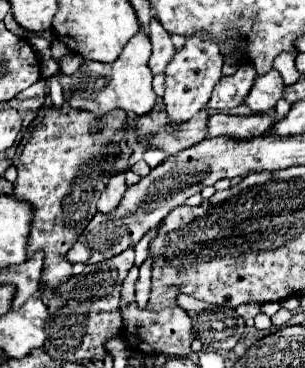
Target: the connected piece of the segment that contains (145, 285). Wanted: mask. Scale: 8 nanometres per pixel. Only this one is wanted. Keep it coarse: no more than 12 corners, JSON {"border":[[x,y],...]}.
{"border":[[151,256],[139,268],[137,304],[145,308],[151,290]]}

